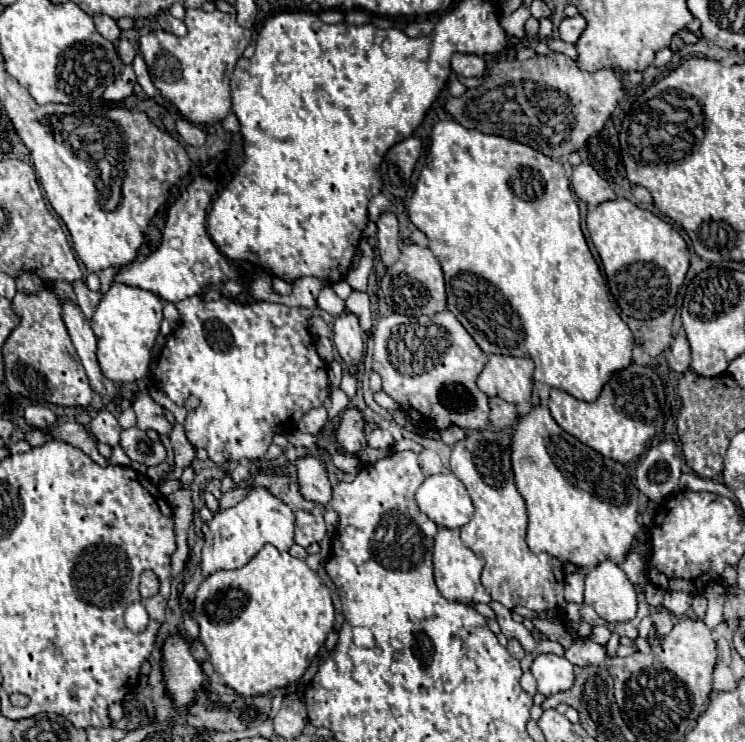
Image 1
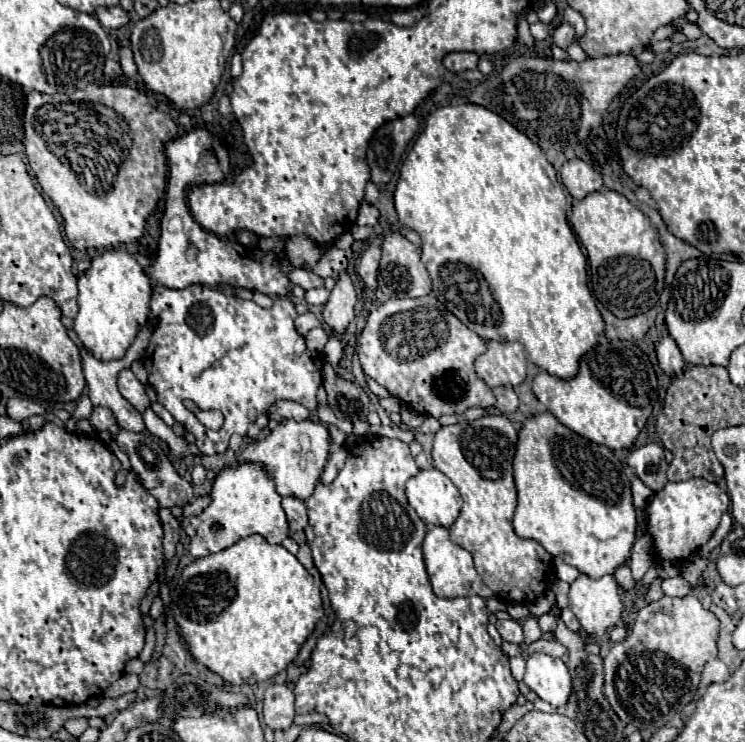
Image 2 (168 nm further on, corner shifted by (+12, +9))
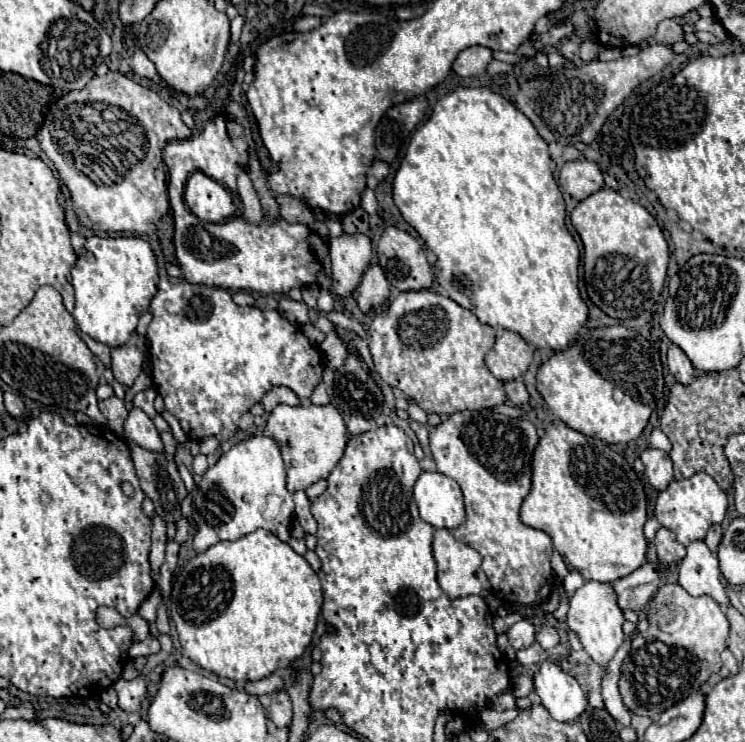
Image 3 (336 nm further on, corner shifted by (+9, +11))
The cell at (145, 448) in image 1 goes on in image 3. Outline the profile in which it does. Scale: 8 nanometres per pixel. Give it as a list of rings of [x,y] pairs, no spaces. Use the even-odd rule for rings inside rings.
[[[127,440],[127,444],[135,462],[141,490],[153,500],[155,512],[165,522],[177,522],[181,518],[181,502],[187,492],[175,462],[167,460],[165,452],[145,450],[131,440]]]

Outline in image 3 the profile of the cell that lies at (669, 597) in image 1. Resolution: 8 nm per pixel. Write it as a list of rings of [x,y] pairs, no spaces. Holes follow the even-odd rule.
[[[691,542],[687,546],[687,556],[679,564],[679,578],[677,584],[683,586],[691,596],[709,594],[717,604],[723,608],[729,606],[721,584],[721,570],[717,556],[709,552],[709,548],[701,542]]]

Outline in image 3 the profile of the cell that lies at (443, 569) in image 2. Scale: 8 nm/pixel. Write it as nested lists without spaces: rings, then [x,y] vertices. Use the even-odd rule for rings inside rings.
[[[445,528],[435,530],[433,534],[433,556],[437,562],[437,582],[441,586],[441,590],[447,594],[447,598],[455,600],[455,598],[463,598],[463,596],[489,596],[491,594],[491,584],[485,576],[485,572],[481,572],[481,556],[477,550],[473,550],[471,546],[459,542],[453,538],[453,534]]]

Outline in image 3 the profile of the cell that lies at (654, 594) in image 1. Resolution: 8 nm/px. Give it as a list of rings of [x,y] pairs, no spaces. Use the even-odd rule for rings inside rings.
[[[659,528],[655,536],[655,548],[657,548],[657,560],[659,560],[659,572],[667,572],[673,566],[679,566],[685,558],[685,546],[681,546],[673,532],[667,528]]]

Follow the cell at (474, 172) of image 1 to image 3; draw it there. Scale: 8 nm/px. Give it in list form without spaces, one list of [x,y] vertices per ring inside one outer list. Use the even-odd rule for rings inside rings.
[[[457,88],[455,92],[445,94],[435,104],[429,120],[423,126],[419,126],[409,140],[407,154],[393,180],[393,200],[397,208],[401,210],[405,222],[417,230],[425,246],[437,256],[437,262],[433,266],[435,280],[441,284],[441,288],[447,292],[451,300],[471,310],[479,318],[481,324],[489,324],[493,328],[501,326],[505,330],[517,332],[525,342],[533,344],[539,350],[549,348],[553,352],[563,352],[577,342],[577,338],[581,336],[581,328],[585,328],[587,318],[589,318],[589,308],[583,302],[581,292],[579,292],[581,252],[579,252],[575,238],[565,226],[565,216],[567,216],[565,200],[551,172],[551,158],[547,154],[547,142],[535,132],[531,120],[527,120],[527,116],[523,116],[507,98],[491,92],[489,88]]]

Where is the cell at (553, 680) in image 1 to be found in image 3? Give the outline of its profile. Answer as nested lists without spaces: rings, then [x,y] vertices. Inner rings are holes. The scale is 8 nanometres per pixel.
[[[559,660],[539,662],[539,670],[535,672],[533,682],[541,704],[555,720],[577,720],[587,706],[587,698],[579,682],[561,668]]]

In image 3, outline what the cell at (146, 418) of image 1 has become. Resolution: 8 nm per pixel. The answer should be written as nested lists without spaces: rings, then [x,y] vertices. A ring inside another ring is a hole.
[[[125,344],[111,350],[111,368],[115,374],[115,380],[123,384],[127,390],[137,380],[139,372],[143,370],[145,354],[135,344]]]

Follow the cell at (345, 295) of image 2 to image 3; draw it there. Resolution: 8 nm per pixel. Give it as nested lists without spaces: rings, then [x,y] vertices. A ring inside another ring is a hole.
[[[363,234],[357,236],[339,236],[339,238],[331,238],[329,242],[329,252],[331,252],[331,268],[333,268],[333,292],[335,296],[341,298],[349,298],[363,272],[369,266],[371,260],[371,240]]]

